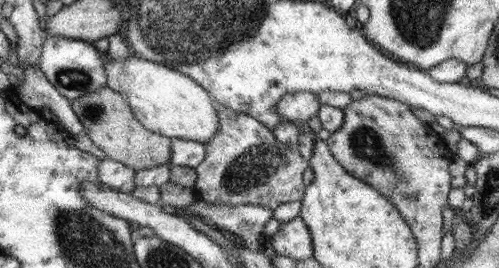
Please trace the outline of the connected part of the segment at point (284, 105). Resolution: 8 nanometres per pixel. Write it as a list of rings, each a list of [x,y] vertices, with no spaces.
[[[300,92],[285,95],[278,104],[282,121],[289,121],[305,125],[307,120],[317,116],[321,109],[318,94]]]

